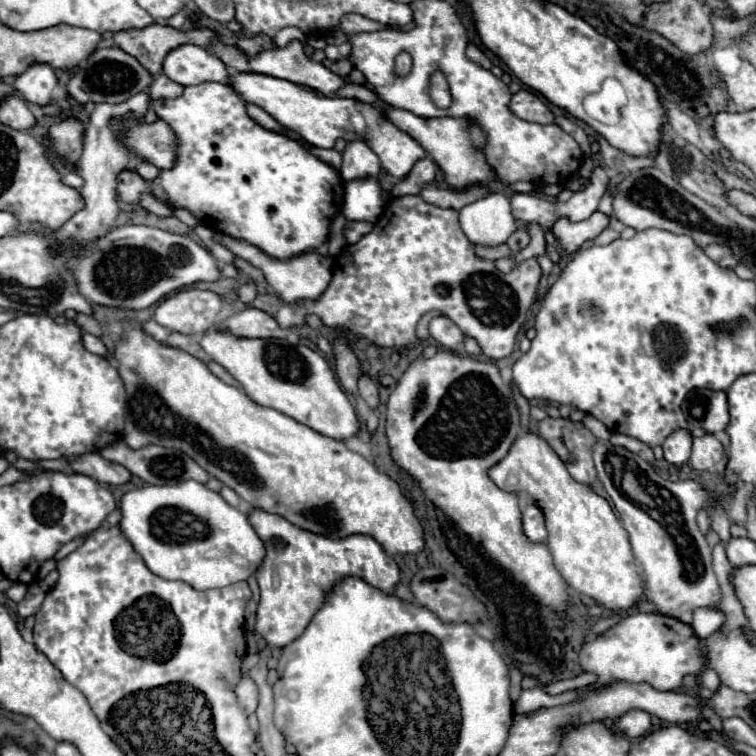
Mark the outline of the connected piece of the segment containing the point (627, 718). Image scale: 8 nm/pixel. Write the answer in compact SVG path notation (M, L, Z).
M627 711L621 719L615 719L615 727L627 737L643 737L651 727L651 715L645 711Z

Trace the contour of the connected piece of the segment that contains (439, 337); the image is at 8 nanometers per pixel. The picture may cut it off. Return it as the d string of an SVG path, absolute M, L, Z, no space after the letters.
M433 317L429 323L429 333L431 337L449 349L451 353L463 353L463 333L461 329L447 317Z

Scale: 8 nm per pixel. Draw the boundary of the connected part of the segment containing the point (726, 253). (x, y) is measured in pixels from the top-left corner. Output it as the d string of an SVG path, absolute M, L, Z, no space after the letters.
M709 245L705 249L705 255L709 255L715 263L721 263L721 267L733 269L737 265L737 257L731 253L729 247L723 247L723 245Z

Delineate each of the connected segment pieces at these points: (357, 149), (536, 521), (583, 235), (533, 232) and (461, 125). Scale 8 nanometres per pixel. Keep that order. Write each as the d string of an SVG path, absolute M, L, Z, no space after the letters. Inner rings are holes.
M363 141L347 143L347 149L343 151L343 167L341 167L341 175L345 181L377 177L379 171L381 167L377 155Z
M529 501L527 507L525 507L525 511L523 511L523 535L531 543L543 543L547 539L543 515L541 515L539 507L533 501Z
M595 211L589 219L579 221L579 223L559 219L553 225L553 235L559 239L561 247L567 253L575 253L581 247L581 243L585 243L589 239L595 239L603 229L607 229L607 225L609 225L609 217Z
M531 223L531 225L529 225L529 235L531 235L531 243L529 243L523 251L517 253L517 257L515 257L517 261L525 261L525 259L529 259L529 257L547 255L547 249L545 249L545 235L543 235L541 227L535 225L535 223Z
M351 83L343 85L341 97L353 97L353 99L359 99L365 103L373 103L379 109L385 109L385 113L393 125L401 127L401 131L405 131L407 135L417 139L417 143L421 143L421 147L425 147L425 151L431 155L431 159L437 163L439 171L443 173L447 185L451 185L453 189L467 189L469 185L485 185L497 177L493 167L489 167L489 163L483 155L483 149L487 145L487 137L475 119L469 119L469 117L423 119L423 117L417 117L409 111L387 107L385 103L379 101L379 97L375 93L371 93L363 85L351 85Z

